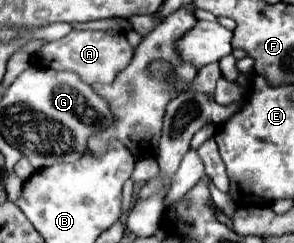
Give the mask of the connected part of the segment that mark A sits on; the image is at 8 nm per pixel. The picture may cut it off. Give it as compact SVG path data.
M72 30L68 36L46 42L36 50L36 58L40 60L42 66L50 66L54 70L70 70L78 74L86 84L96 84L96 82L106 82L110 84L116 74L128 66L132 60L134 48L128 44L126 36L116 32L90 32L90 30Z

